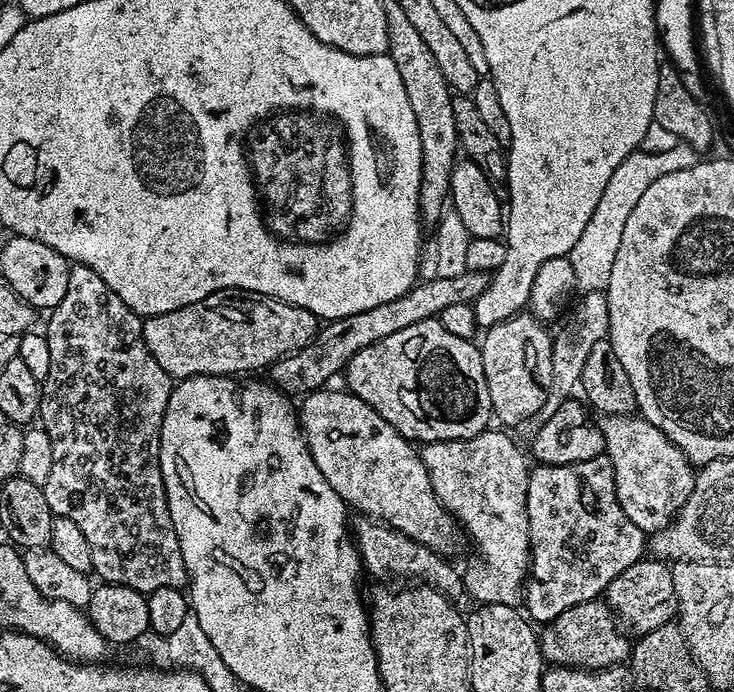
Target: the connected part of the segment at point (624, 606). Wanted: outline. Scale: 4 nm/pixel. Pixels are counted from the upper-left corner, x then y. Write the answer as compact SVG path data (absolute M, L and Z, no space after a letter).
M642 558L634 562L634 566L622 570L622 574L610 582L606 603L629 633L643 634L658 630L658 626L669 623L678 610L671 567L659 558Z

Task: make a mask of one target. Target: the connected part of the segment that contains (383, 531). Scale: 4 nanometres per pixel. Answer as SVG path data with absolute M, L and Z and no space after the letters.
M356 514L350 520L350 532L354 537L356 551L360 554L362 568L368 572L376 582L392 582L399 576L417 576L421 585L436 588L442 595L456 598L459 592L465 591L461 573L445 557L439 556L434 550L422 546L422 542L414 542L406 534L394 530L383 522L374 522L372 517Z

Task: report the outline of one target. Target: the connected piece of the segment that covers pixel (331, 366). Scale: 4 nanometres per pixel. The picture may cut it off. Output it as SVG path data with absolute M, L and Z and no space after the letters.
M466 271L458 274L458 278L433 275L431 279L421 279L413 284L412 289L402 298L396 298L394 302L382 302L382 306L374 306L374 310L362 310L362 314L350 314L341 320L327 321L309 344L271 365L271 383L288 394L307 394L323 389L327 380L334 379L339 372L341 375L347 369L350 358L354 358L358 350L366 350L366 346L382 342L382 338L390 338L390 334L398 334L398 330L414 326L414 322L439 317L446 306L472 304L482 294L482 290L488 288L490 276L486 272Z

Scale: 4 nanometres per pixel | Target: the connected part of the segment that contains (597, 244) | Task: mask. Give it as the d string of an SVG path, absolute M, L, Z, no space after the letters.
M677 142L674 150L637 150L620 163L618 170L610 174L610 182L606 182L606 190L602 190L602 199L594 209L594 214L590 214L590 222L586 222L586 230L582 230L578 242L574 242L574 246L568 251L567 258L574 270L577 289L584 292L607 289L614 257L618 255L618 246L622 243L622 230L626 227L626 221L630 219L634 206L638 206L642 194L646 194L647 188L653 182L658 182L662 174L674 174L674 170L692 168L697 162L697 149Z

